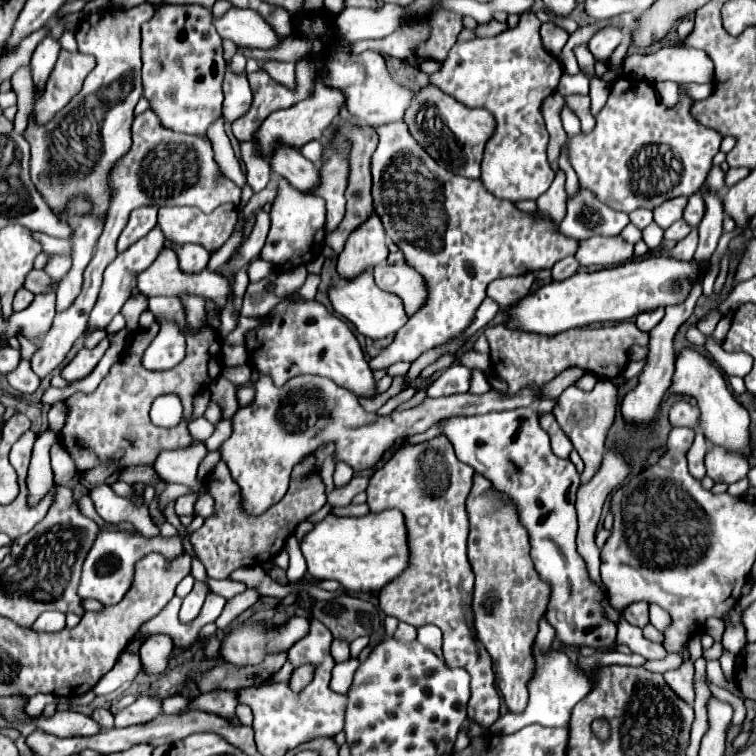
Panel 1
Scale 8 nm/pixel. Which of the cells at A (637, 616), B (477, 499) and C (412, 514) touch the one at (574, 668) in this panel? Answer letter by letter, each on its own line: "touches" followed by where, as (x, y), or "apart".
A: apart
B: touches (526, 685)
C: touches (493, 723)

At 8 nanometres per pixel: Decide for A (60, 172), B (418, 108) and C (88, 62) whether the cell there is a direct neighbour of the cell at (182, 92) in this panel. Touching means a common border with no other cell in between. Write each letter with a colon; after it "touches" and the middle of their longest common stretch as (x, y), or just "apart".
A: touches (140, 51)
B: apart
C: apart

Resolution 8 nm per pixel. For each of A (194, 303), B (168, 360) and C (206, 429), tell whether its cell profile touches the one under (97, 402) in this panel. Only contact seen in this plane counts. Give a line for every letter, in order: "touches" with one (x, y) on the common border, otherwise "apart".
A: touches (197, 332)
B: touches (150, 343)
C: touches (188, 431)

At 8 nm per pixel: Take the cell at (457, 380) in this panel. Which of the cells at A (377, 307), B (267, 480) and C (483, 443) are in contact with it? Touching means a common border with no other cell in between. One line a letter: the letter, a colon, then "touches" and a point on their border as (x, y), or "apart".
A: apart
B: touches (447, 395)
C: apart

